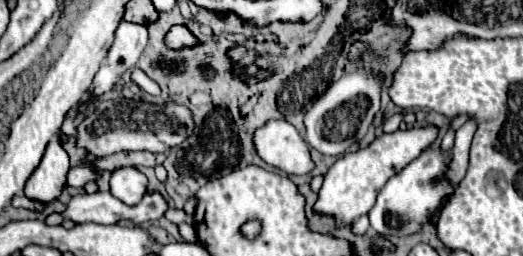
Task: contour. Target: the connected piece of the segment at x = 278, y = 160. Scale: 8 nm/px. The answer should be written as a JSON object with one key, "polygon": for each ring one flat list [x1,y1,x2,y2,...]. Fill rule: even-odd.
{"polygon":[[268,121,254,131,256,155,288,175,304,175,314,169,310,145,286,121]]}

